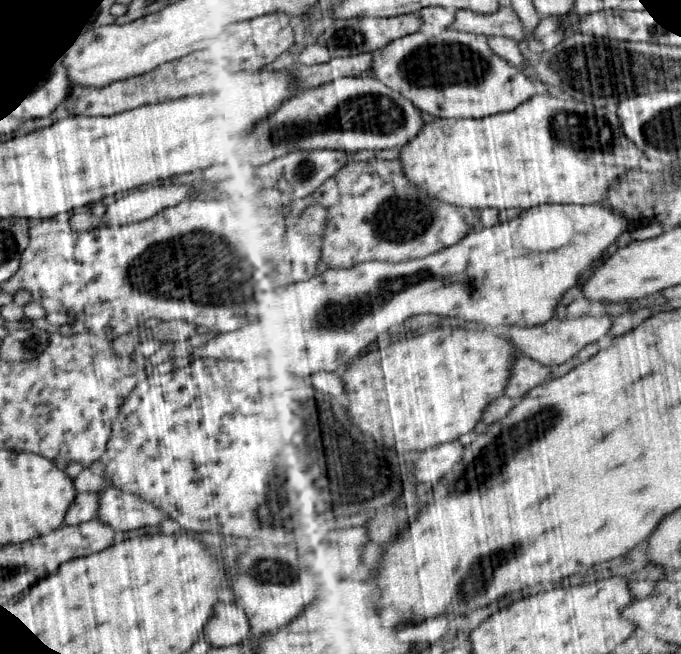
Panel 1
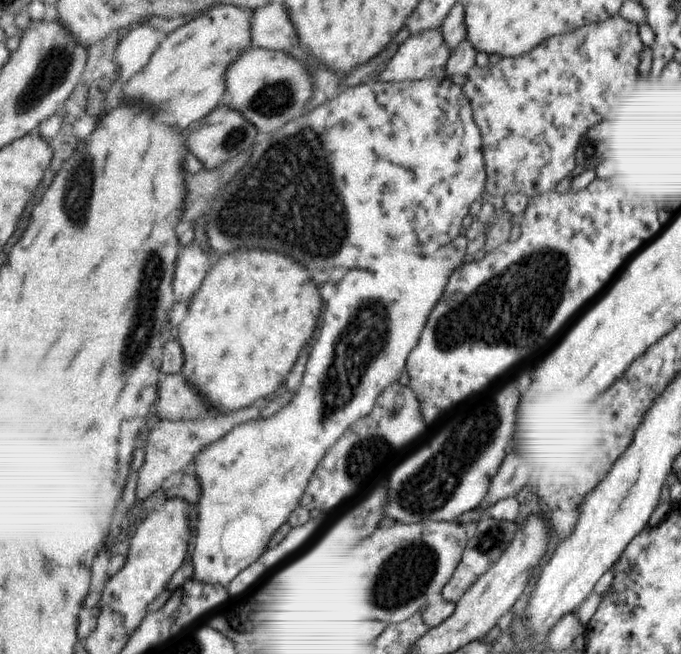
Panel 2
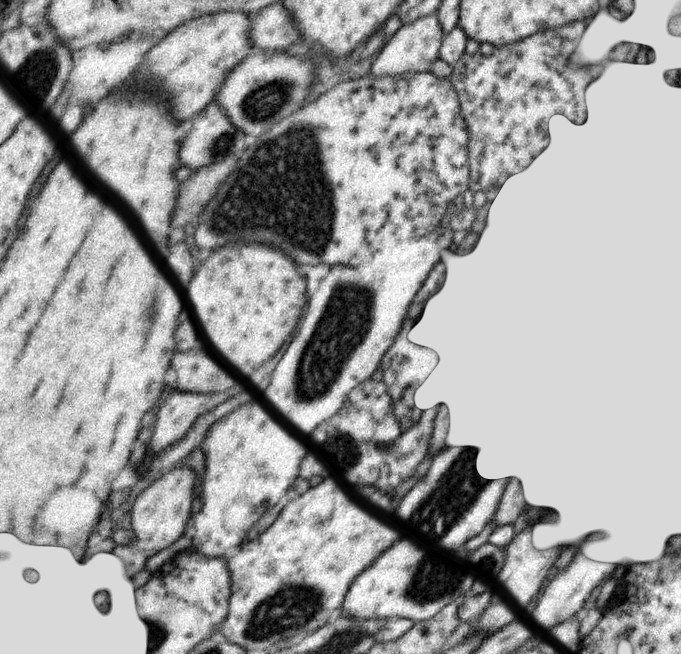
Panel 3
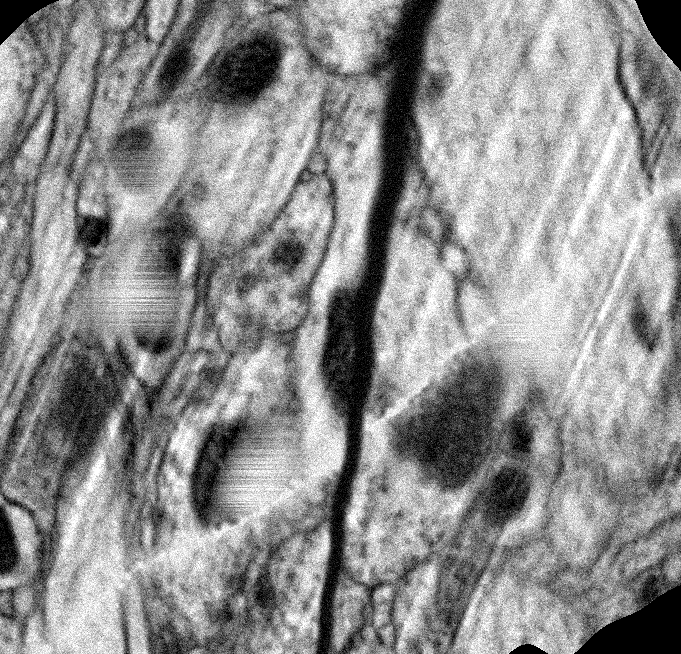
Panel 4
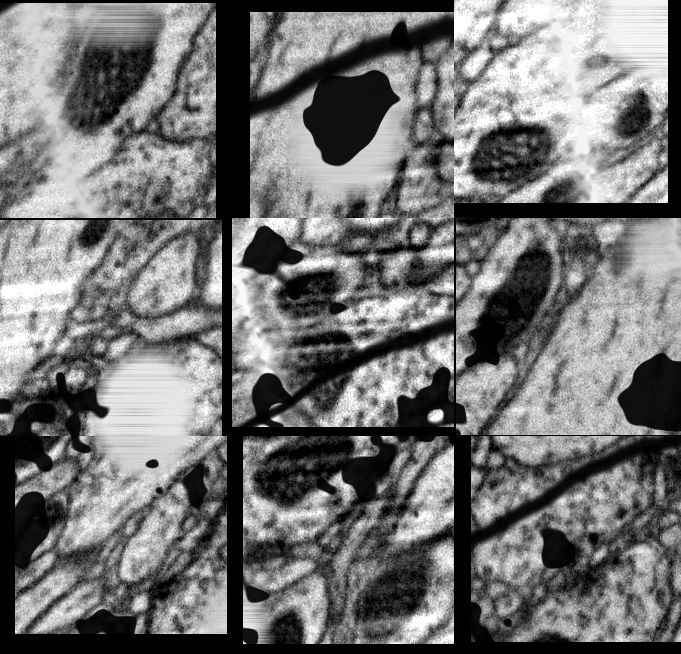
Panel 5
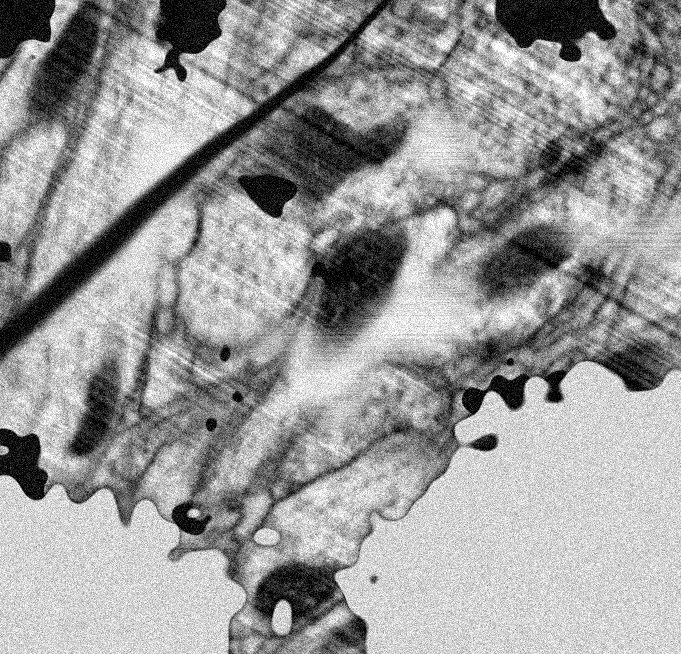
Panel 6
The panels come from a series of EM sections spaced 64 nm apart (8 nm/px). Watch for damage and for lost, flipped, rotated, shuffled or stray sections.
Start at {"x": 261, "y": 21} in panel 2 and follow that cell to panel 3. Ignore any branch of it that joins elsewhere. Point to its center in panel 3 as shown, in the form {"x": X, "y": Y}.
{"x": 273, "y": 29}

